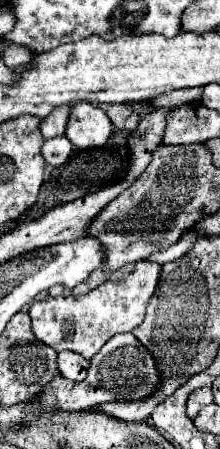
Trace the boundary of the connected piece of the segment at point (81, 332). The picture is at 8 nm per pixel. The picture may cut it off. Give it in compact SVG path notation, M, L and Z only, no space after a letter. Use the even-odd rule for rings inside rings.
M136 260L132 272L120 280L106 280L84 296L46 296L32 302L28 316L32 318L34 336L52 346L56 352L72 350L84 358L92 358L106 344L108 338L120 332L132 332L138 328L146 316L148 300L156 290L162 266L150 260Z

